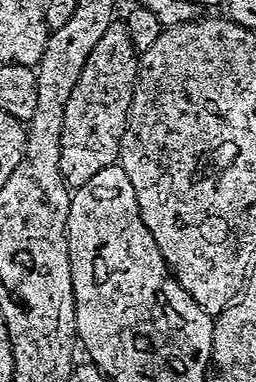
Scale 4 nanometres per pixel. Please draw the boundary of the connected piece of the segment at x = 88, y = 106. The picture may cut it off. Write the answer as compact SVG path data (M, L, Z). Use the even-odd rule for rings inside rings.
M116 19L112 21L109 31L105 31L105 35L101 35L97 47L93 47L93 51L89 51L89 59L85 59L85 67L81 67L81 76L77 78L77 84L73 86L73 92L69 95L69 99L65 102L65 123L61 127L61 175L68 186L78 187L89 183L89 179L93 179L93 175L97 175L97 171L105 171L105 167L116 164L119 159L119 144L121 143L121 135L127 126L127 116L131 110L133 103L133 95L135 94L135 85L139 82L139 58L140 50L136 49L133 39L129 37L129 31L126 24L122 20Z

